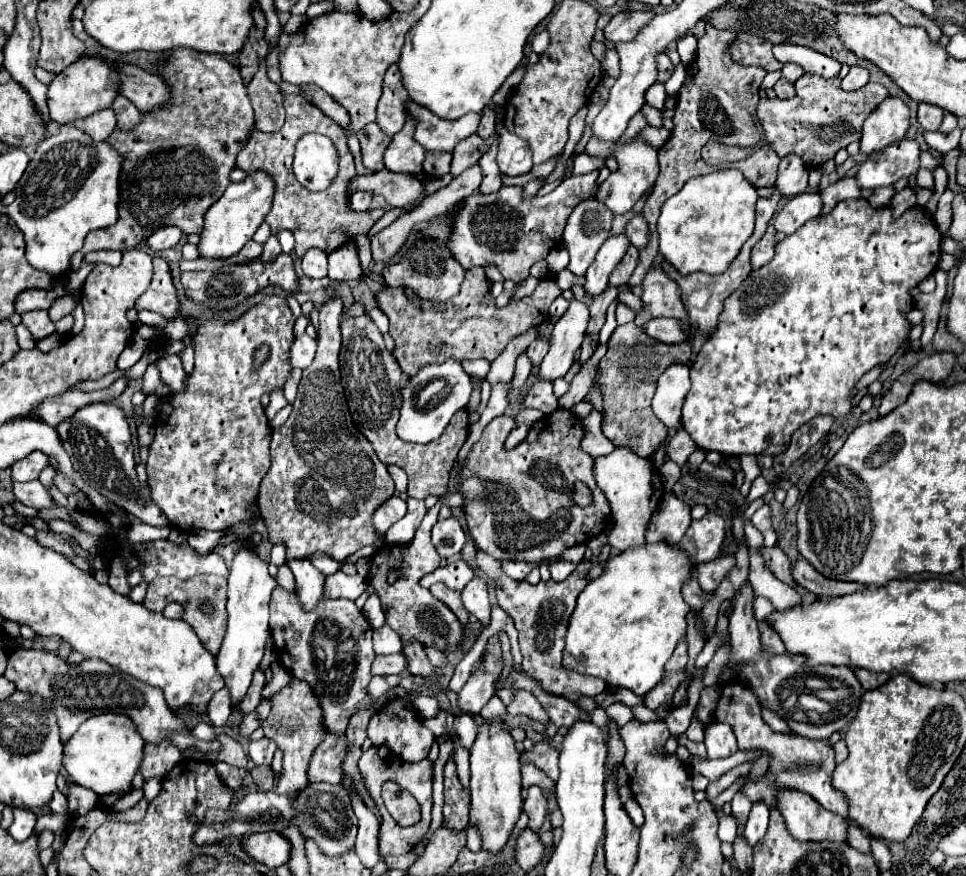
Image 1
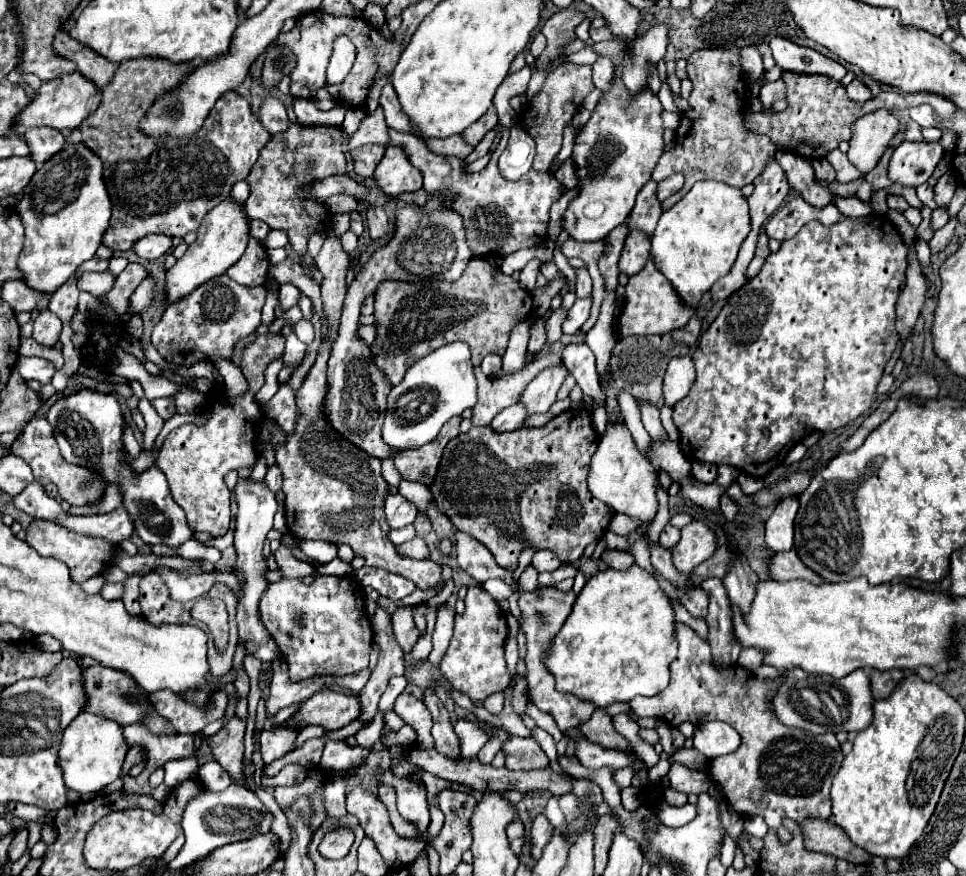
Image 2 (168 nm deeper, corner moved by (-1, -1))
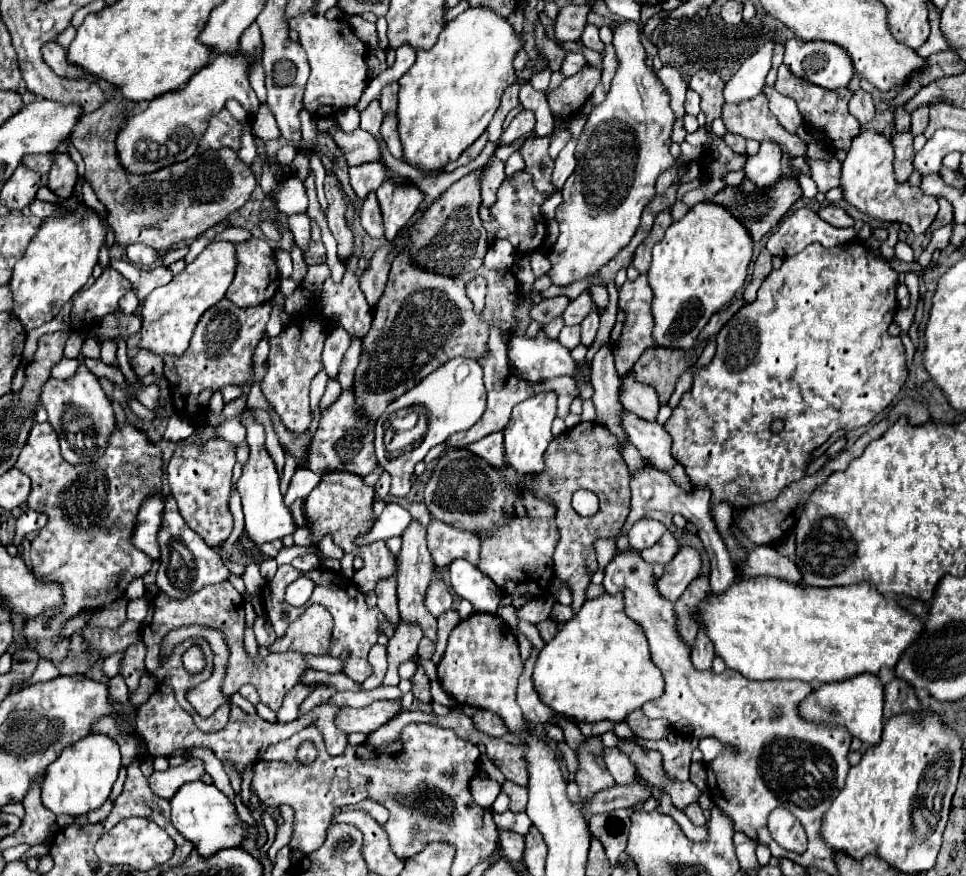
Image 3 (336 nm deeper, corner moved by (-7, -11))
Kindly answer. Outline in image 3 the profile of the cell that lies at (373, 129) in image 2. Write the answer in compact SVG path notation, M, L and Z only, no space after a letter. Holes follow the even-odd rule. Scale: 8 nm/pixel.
M320 118L318 120L318 130L328 134L334 140L334 144L344 154L348 166L374 162L374 160L378 160L378 156L382 156L378 140L366 130L356 128L354 132L346 134L332 118Z

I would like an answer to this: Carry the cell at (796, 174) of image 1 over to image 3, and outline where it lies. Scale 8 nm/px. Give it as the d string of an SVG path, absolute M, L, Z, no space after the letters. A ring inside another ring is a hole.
M836 206L820 208L818 216L820 216L822 220L826 220L828 224L836 226L836 228L850 228L850 226L854 226L854 220L852 220L842 208L836 208Z

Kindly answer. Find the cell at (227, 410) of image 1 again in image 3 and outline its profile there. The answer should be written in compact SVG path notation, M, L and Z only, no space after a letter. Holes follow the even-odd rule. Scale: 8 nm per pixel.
M208 440L202 446L178 444L168 464L168 482L178 502L182 518L198 532L208 546L220 546L232 532L232 514L228 510L232 468L236 464L236 446L226 440Z

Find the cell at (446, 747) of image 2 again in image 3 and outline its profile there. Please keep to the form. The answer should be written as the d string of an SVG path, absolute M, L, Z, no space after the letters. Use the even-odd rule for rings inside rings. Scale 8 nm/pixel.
M420 664L416 674L410 678L410 682L412 682L412 694L422 702L430 702L430 680Z

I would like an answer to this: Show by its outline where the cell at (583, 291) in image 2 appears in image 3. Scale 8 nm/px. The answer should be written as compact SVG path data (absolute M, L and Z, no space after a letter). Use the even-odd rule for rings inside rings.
M592 312L584 322L582 322L582 342L586 348L592 346L594 338L596 338L596 332L598 332L598 322L600 322L600 314L598 312Z

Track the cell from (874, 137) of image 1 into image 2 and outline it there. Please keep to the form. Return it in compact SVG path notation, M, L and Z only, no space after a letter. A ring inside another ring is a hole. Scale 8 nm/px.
M888 108L864 114L862 118L856 120L856 126L852 126L848 160L862 174L866 174L878 164L880 156L884 154L890 140L898 132L900 132L900 120Z

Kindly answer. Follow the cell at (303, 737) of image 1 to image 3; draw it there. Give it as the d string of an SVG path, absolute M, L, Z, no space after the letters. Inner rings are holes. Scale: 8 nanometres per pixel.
M376 700L364 708L342 708L340 714L336 716L336 722L340 728L344 728L346 734L350 732L372 734L380 726L388 724L400 712L402 712L400 700Z

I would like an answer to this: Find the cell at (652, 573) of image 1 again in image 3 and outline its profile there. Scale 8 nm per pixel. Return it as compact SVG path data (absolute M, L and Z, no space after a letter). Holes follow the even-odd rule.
M602 594L594 600L588 600L578 612L578 616L560 626L558 634L540 650L532 682L540 700L546 706L574 722L622 722L644 702L662 696L662 672L658 672L650 658L648 642L644 638L642 628L630 622L630 618L626 618L622 608L622 596L610 594Z

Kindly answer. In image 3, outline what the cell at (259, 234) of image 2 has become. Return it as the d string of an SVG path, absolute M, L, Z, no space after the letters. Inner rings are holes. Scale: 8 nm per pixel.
M226 228L220 234L216 234L212 238L212 242L220 242L220 240L228 240L228 242L244 242L250 238L250 232L244 228Z

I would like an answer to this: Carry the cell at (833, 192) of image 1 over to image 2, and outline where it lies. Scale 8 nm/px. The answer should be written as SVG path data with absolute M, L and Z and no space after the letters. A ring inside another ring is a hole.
M888 148L884 156L880 158L880 162L876 164L876 168L864 176L864 180L872 186L872 190L882 190L882 188L892 186L892 182L888 182L888 176L886 176L886 166L888 166L890 156L892 156L892 148Z

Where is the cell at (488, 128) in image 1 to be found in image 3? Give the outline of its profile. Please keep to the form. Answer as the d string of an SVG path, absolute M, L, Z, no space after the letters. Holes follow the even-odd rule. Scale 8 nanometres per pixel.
M492 156L482 170L482 204L486 208L492 208L492 204L496 202L496 192L504 178L506 178L504 162L500 162L496 156Z

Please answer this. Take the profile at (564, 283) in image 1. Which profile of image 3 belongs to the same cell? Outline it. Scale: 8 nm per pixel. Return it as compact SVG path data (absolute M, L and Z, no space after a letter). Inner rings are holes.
M534 252L534 254L532 254L532 270L534 270L536 276L546 274L546 272L550 270L548 266L550 266L550 264L548 264L548 260L546 260L546 256L544 256L542 252Z

